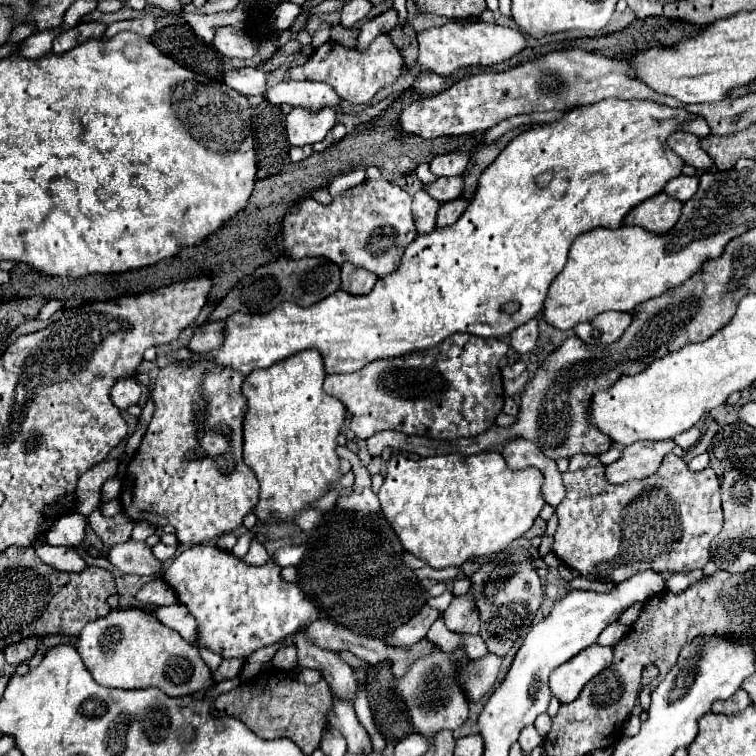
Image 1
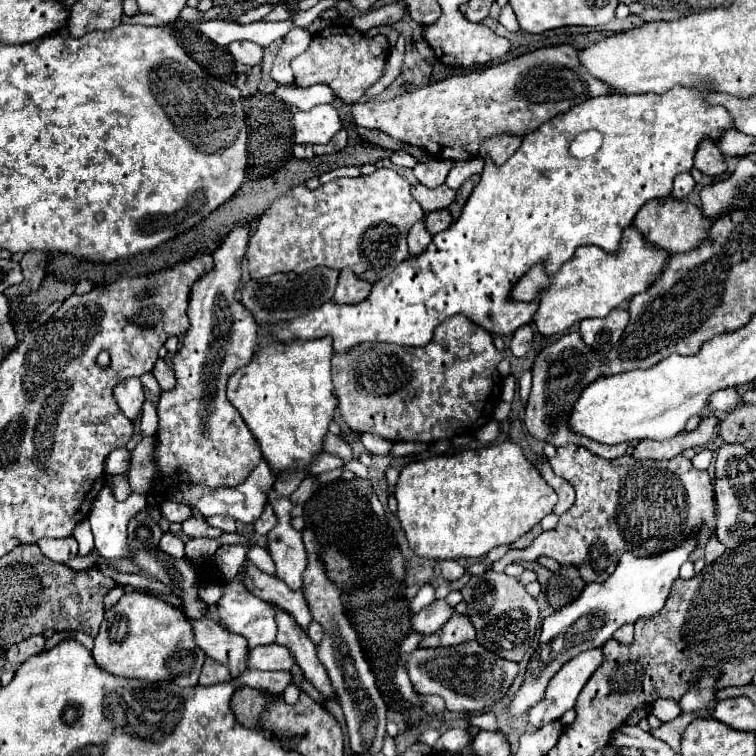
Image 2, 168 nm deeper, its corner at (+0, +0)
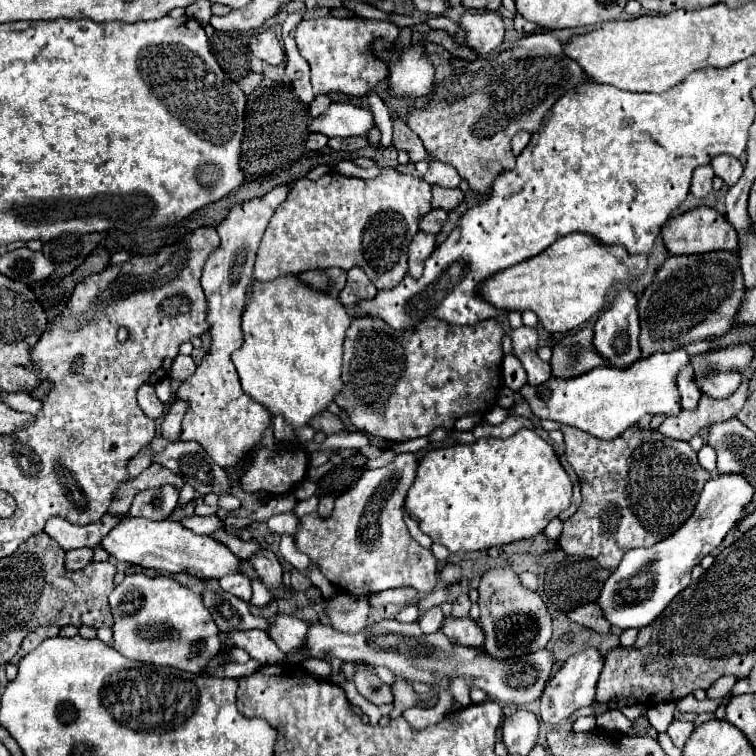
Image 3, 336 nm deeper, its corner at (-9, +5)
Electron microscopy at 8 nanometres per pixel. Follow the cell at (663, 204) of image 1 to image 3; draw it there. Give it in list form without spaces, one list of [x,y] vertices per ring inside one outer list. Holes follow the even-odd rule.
[[[699,206],[693,210],[683,212],[677,218],[669,218],[667,224],[661,228],[661,238],[669,254],[703,254],[703,252],[713,252],[717,248],[737,248],[737,232],[731,228],[731,222],[725,220],[715,208],[709,206]]]

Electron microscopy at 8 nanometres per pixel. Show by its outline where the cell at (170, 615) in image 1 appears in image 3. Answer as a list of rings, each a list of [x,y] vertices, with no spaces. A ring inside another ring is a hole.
[[[245,630],[245,632],[225,632],[225,640],[233,642],[237,648],[243,648],[253,660],[267,664],[279,664],[285,660],[285,654],[275,646],[275,642],[263,630]]]

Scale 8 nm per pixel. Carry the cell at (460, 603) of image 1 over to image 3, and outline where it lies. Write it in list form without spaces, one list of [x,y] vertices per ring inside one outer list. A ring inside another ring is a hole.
[[[469,616],[465,618],[451,618],[443,624],[443,634],[449,636],[449,640],[453,644],[461,644],[461,646],[473,646],[479,648],[483,646],[483,630],[479,628],[479,624],[475,620],[471,620]]]

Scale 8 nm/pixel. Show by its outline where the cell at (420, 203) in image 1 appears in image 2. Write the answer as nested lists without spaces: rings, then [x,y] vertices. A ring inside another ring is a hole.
[[[418,221],[412,225],[410,233],[408,233],[408,247],[410,247],[410,257],[420,255],[432,241],[432,235],[426,233],[426,225],[424,221]]]

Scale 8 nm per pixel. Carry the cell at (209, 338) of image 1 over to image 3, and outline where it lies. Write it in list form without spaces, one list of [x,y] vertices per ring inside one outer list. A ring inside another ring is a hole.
[[[277,186],[271,192],[267,192],[261,198],[243,202],[239,206],[235,206],[227,218],[217,226],[217,234],[221,238],[221,246],[207,258],[207,264],[203,268],[203,276],[201,276],[201,288],[205,292],[205,300],[207,300],[207,324],[209,324],[209,336],[211,336],[211,346],[209,352],[203,356],[201,364],[197,366],[195,374],[185,380],[177,392],[173,394],[175,400],[183,400],[187,402],[187,412],[183,416],[183,424],[181,424],[181,440],[195,440],[203,446],[203,450],[211,456],[211,460],[215,460],[215,464],[219,464],[223,470],[233,470],[239,466],[239,462],[243,462],[247,456],[253,454],[253,450],[261,444],[261,438],[265,434],[265,430],[271,426],[271,416],[269,412],[265,412],[265,408],[261,404],[255,404],[243,390],[239,384],[239,376],[237,370],[231,362],[231,354],[243,346],[243,330],[241,330],[241,314],[247,306],[247,288],[249,282],[253,278],[253,262],[255,262],[255,254],[261,242],[261,236],[269,224],[269,218],[273,216],[275,208],[285,200],[287,196],[287,186]]]

